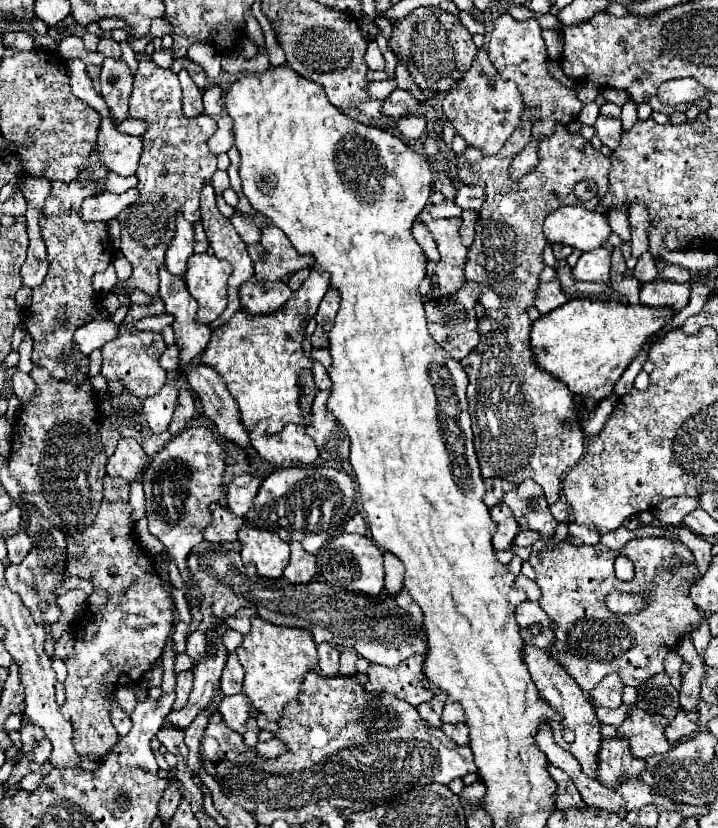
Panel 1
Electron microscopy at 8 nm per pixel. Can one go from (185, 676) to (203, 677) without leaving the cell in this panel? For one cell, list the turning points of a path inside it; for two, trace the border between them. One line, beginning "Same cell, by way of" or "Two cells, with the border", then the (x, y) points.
Two cells, with the border (173, 710), (182, 709), (188, 702), (194, 680), (194, 674), (191, 669)

